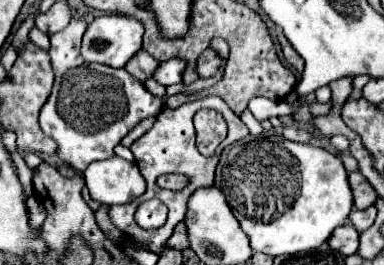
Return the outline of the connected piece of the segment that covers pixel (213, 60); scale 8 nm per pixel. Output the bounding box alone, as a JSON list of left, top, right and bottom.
[197,48,225,78]

